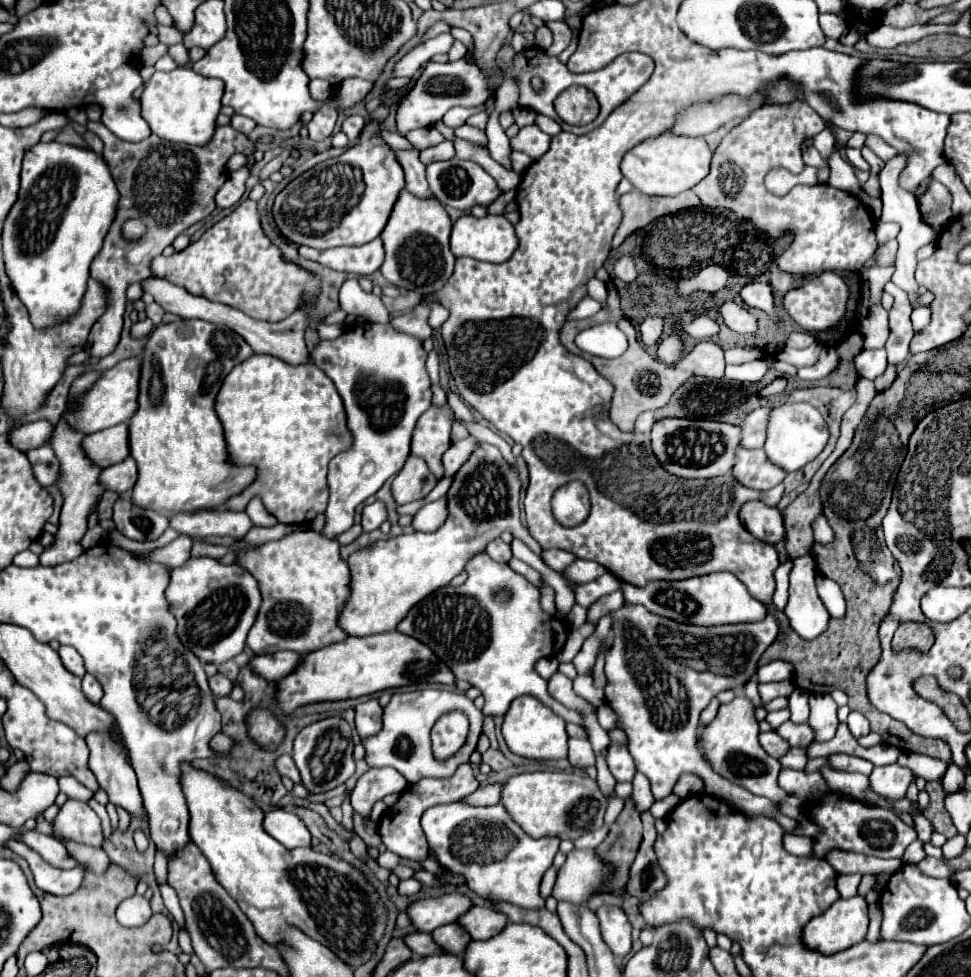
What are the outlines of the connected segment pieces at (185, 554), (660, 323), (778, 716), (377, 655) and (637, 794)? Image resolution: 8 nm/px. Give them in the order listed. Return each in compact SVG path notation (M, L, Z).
M180 536L174 542L170 542L168 546L164 546L162 554L164 560L170 568L178 568L182 564L186 564L186 560L190 558L190 548L192 548L192 540L188 536Z
M648 316L642 324L640 324L640 334L642 334L642 342L646 346L656 346L658 338L662 336L662 328L664 328L664 320L660 316Z
M778 710L778 712L768 712L766 722L768 722L770 726L778 728L778 726L780 726L780 724L784 724L788 718L790 718L790 710Z
M398 630L372 634L368 638L348 636L342 642L330 644L316 652L310 652L296 672L278 682L278 702L284 714L292 714L298 706L324 702L324 700L348 700L382 692L386 688L400 688L418 682L426 684L454 684L452 670L420 640L402 634Z
M636 772L632 784L634 784L632 800L636 802L636 808L638 808L638 810L648 810L648 808L652 806L652 802L654 802L652 792L650 792L650 782L648 782L648 778L646 778L644 774Z

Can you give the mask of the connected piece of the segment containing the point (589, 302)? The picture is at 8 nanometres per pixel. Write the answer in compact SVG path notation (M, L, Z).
M586 296L586 298L582 298L582 300L578 302L578 306L568 314L568 320L582 320L582 318L590 318L590 316L594 316L600 308L602 308L602 306L600 306L600 302L596 302L596 300L592 300L590 296Z

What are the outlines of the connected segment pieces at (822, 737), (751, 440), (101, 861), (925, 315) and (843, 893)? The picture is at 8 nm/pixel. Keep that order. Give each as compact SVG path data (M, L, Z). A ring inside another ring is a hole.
M810 694L810 728L816 732L816 742L828 742L838 726L836 702L830 694Z
M762 406L750 412L742 426L742 446L744 448L762 448L766 440L766 424L772 408Z
M66 838L60 840L70 852L72 856L76 856L76 860L82 864L82 866L92 866L96 872L102 872L104 868L108 868L108 862L110 858L106 856L106 852L102 848L92 848L88 844L76 844L76 842L68 842Z
M916 308L916 310L912 312L914 332L920 332L928 322L930 322L930 310L928 310L928 308Z
M840 874L836 880L836 888L840 892L840 898L852 898L856 896L856 888L860 884L860 874Z

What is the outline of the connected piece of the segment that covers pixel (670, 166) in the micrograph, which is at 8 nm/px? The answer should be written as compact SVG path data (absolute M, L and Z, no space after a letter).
M662 132L660 136L642 140L622 158L622 174L634 184L636 190L650 196L676 196L684 190L690 190L700 182L710 170L712 152L704 138L676 136L672 132Z

